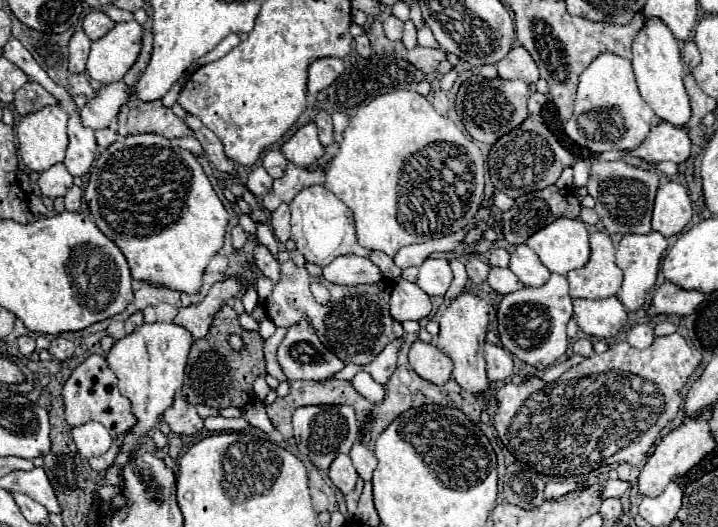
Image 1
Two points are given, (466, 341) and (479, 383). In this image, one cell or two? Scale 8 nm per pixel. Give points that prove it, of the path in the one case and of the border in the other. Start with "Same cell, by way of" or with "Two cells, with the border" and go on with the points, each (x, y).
Same cell, by way of (465, 368)

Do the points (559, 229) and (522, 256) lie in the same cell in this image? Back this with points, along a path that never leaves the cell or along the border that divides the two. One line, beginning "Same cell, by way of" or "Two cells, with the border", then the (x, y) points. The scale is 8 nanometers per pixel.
Two cells, with the border (526, 243), (538, 254), (540, 262), (551, 273)

